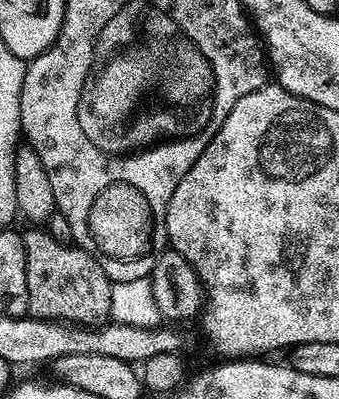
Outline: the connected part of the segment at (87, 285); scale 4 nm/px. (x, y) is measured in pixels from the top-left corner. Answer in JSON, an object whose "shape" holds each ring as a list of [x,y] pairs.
{"shape":[[[46,228],[25,231],[24,252],[28,272],[28,311],[35,318],[56,318],[97,326],[110,318],[112,280],[87,250],[62,242]]]}

